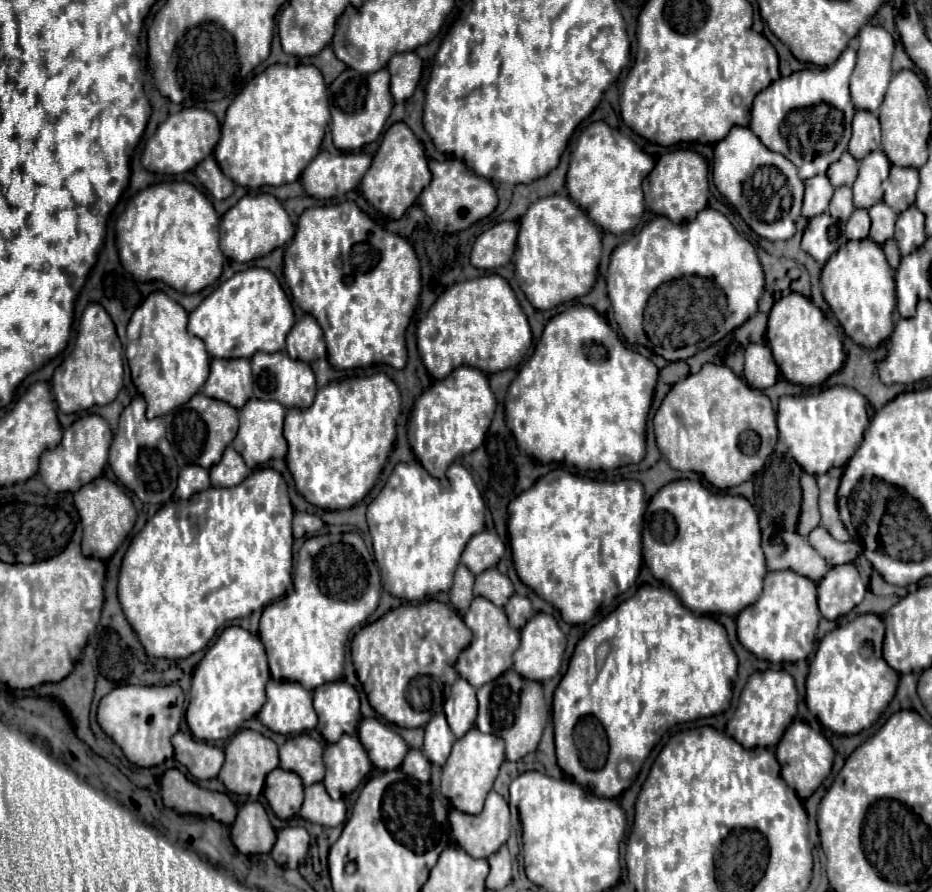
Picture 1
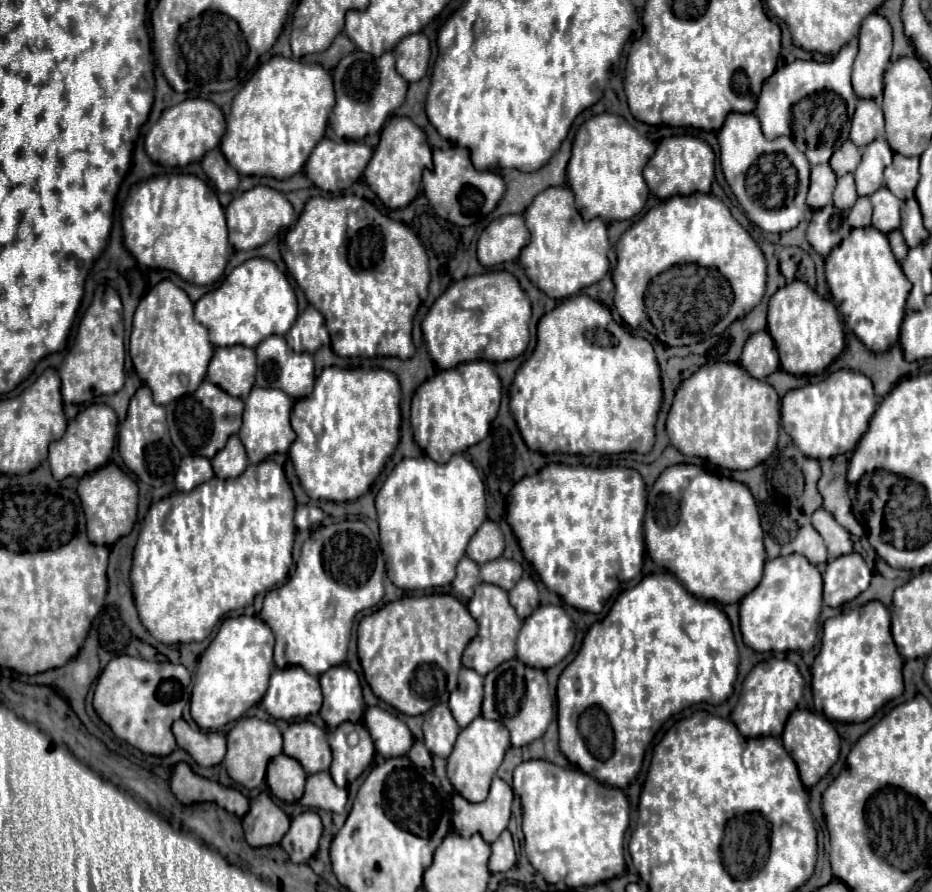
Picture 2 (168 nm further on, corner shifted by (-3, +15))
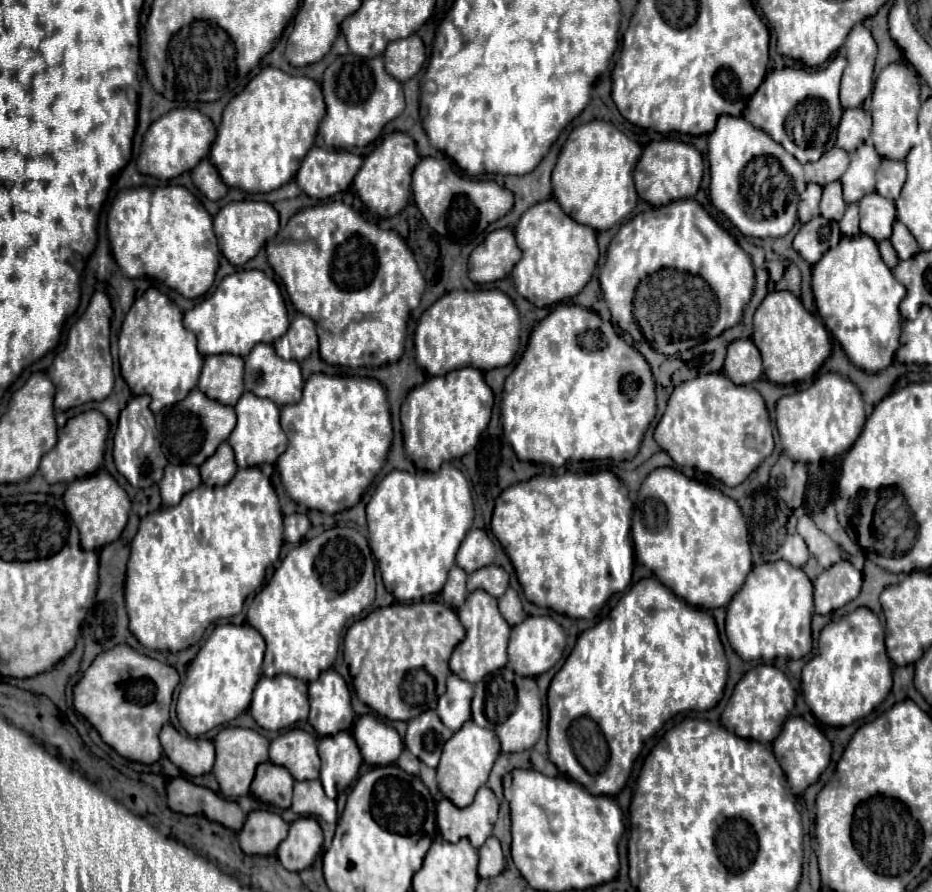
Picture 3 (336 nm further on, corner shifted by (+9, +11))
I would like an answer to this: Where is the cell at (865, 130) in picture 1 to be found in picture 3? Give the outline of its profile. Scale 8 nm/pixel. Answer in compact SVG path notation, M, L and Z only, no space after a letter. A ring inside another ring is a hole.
M844 109L838 127L836 145L848 153L856 151L868 137L870 127L872 127L872 119L864 109Z

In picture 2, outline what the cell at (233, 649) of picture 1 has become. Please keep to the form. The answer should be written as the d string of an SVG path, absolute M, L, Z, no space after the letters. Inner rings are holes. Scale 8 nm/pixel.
M242 615L226 619L220 625L218 635L212 639L198 661L198 671L192 687L190 711L200 729L216 731L218 727L240 719L242 713L262 701L268 689L268 677L274 667L272 649L274 635L268 625L260 621L260 617Z

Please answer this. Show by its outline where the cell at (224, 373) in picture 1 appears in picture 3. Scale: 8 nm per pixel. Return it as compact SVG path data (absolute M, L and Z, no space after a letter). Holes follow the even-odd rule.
M232 353L208 355L200 373L198 389L224 405L236 405L244 391L244 359Z

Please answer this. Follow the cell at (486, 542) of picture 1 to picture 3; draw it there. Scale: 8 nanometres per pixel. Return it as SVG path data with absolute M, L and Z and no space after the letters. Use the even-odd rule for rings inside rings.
M470 529L456 553L456 565L466 573L472 573L480 567L486 567L494 561L494 543L482 529Z

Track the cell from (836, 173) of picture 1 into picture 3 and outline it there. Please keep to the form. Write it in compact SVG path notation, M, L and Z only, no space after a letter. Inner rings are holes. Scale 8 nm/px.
M832 147L824 153L824 157L820 157L820 161L814 163L814 181L822 187L832 181L838 181L848 169L848 163L850 155L844 153L844 149L840 147Z

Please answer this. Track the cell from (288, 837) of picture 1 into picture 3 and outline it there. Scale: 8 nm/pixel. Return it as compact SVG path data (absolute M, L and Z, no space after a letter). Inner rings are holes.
M300 817L290 823L288 837L278 845L278 859L288 871L302 871L312 865L322 847L322 829L316 819Z

